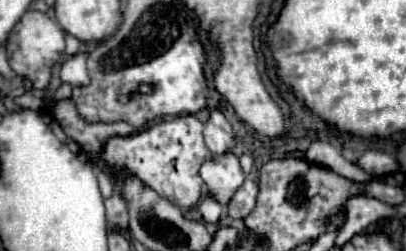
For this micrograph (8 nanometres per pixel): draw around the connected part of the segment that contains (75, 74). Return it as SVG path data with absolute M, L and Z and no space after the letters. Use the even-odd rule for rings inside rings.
M77 54L77 56L71 56L71 58L67 58L67 60L63 62L63 66L61 66L61 80L63 80L63 82L69 82L71 86L83 86L83 84L89 82L87 72L83 70L85 56L87 56L87 54ZM75 62L77 62L79 70L71 70L71 68L75 68Z

